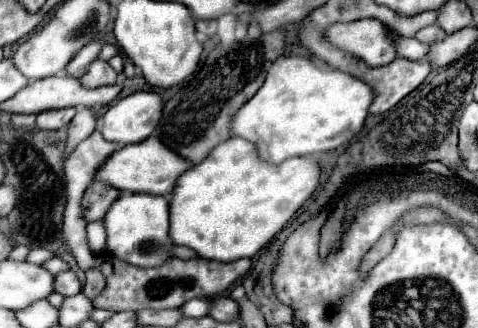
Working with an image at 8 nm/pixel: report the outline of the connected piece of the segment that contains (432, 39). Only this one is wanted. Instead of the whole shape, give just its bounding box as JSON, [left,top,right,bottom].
[415,24,447,44]

